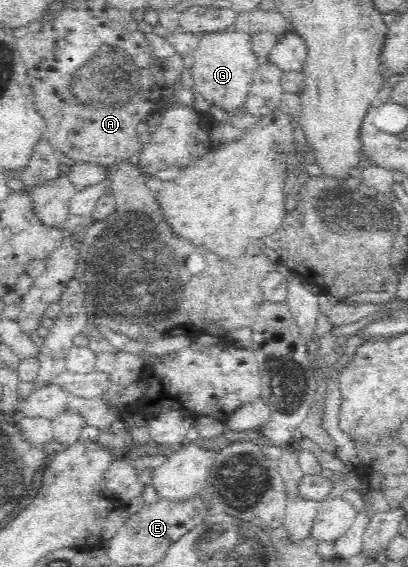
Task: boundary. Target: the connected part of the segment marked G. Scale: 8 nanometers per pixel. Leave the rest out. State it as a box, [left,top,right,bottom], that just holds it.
[191,30,262,112]

